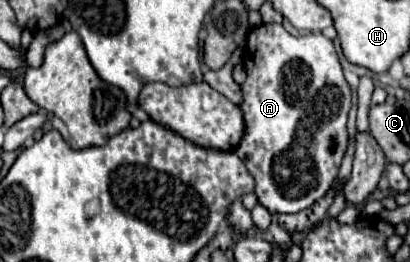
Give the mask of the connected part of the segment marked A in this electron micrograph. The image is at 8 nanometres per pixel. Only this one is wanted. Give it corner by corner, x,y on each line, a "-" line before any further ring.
263,23
257,29
251,31
249,39
247,39
247,57
245,57
245,69
247,69
247,79
241,85
241,93
243,93
243,101
239,103
239,109
243,113
243,121
245,121
245,133
241,137
241,143
233,149
233,153
237,157
241,157
241,161
245,163
245,167
249,169
251,177
255,179
255,195
257,201
273,215
277,213
297,213
301,209
307,209
309,205
313,205
317,199
321,199
329,187
333,185
341,159
345,155
347,149
347,113
351,109
351,91
349,91
349,83
343,77
333,41
327,39
323,33
307,33
307,35
291,35
283,29
281,23

